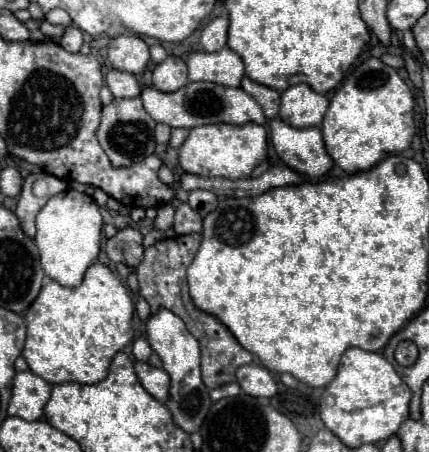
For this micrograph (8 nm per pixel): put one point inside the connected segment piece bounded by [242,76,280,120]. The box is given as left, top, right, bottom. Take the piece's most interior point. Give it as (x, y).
(269, 99)

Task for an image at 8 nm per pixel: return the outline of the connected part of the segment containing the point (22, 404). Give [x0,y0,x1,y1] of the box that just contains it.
[8,372,52,422]

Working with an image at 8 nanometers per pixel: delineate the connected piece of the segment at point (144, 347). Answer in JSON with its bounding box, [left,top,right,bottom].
[132,338,152,362]

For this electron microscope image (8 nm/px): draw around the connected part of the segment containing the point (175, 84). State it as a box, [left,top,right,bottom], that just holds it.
[152,56,188,92]

